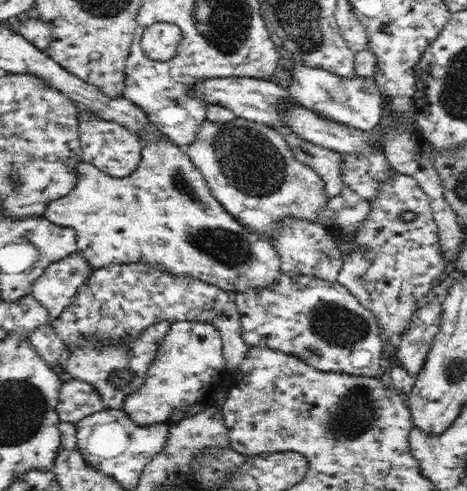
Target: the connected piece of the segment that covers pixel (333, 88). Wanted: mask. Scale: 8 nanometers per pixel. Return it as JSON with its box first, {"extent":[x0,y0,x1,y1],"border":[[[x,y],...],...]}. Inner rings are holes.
{"extent":[287,59,383,132],"border":[[[302,59],[294,60],[296,62],[294,62],[293,76],[290,80],[292,84],[287,90],[296,104],[328,120],[353,126],[357,130],[372,132],[380,123],[383,100],[372,77],[343,78],[332,72],[310,67]]]}

